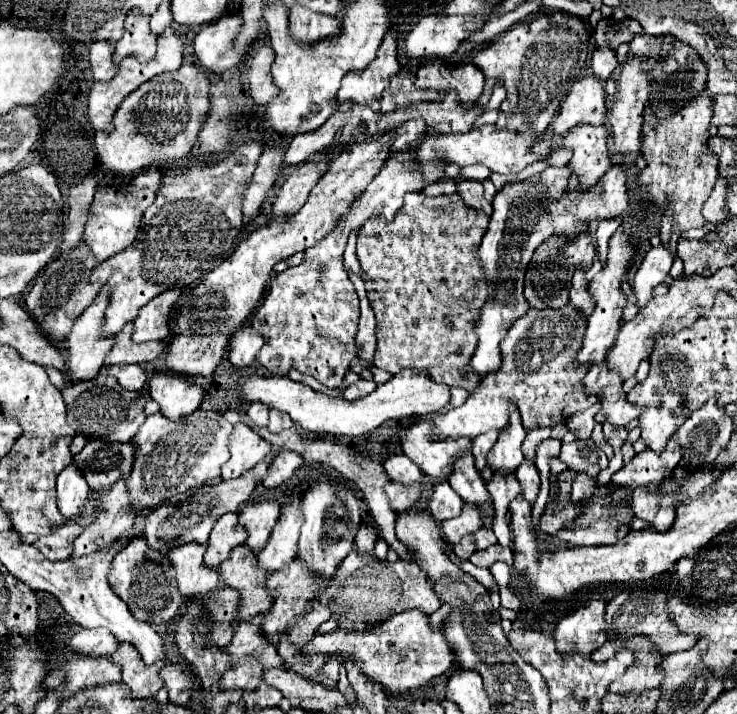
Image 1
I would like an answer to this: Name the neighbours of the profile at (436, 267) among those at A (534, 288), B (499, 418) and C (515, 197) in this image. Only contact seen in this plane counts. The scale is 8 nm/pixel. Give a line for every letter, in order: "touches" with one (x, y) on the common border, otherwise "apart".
A: apart
B: touches (475, 387)
C: touches (479, 309)

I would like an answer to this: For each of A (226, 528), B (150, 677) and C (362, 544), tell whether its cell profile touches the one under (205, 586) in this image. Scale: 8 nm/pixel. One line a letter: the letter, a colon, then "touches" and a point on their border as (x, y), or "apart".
A: touches (203, 560)
B: apart
C: apart

